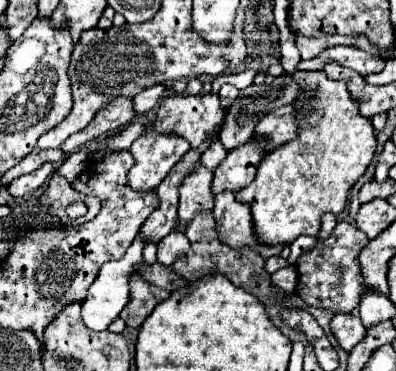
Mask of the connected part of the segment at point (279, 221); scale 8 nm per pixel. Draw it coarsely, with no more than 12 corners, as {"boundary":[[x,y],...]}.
{"boundary":[[292,76],[298,136],[236,192],[262,244],[318,236],[376,152],[346,82]]}

